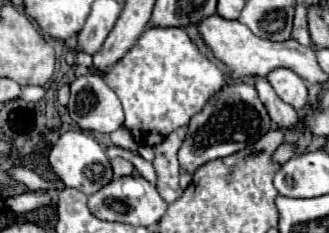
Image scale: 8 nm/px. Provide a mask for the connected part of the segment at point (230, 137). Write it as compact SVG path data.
M229 83L219 91L219 97L211 97L205 107L191 117L187 127L189 129L177 157L185 173L195 173L207 161L233 155L261 139L271 129L271 119L253 85Z

